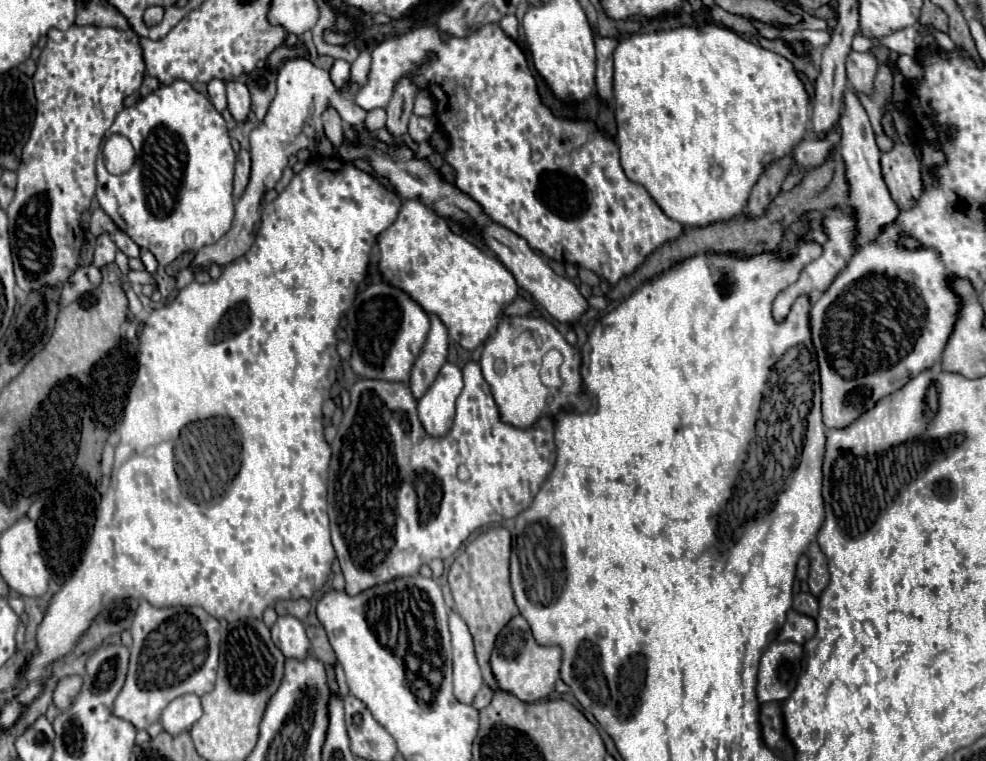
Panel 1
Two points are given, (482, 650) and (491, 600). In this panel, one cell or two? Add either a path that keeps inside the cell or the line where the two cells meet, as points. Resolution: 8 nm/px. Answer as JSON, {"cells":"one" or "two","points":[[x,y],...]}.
{"cells":"one","points":[[484,637]]}

